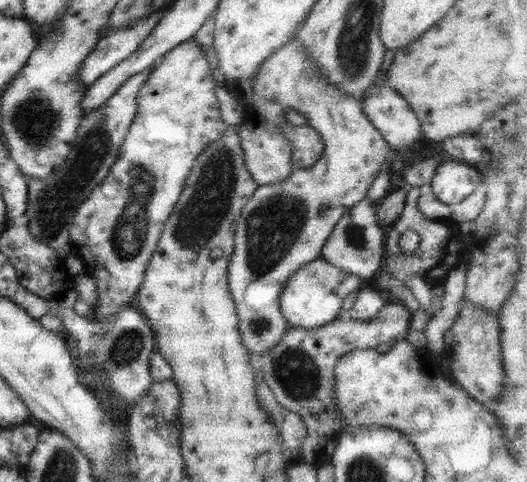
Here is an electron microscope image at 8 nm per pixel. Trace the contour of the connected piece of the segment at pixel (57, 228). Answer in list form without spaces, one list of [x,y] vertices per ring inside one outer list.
[[[153,67],[130,76],[101,108],[85,114],[72,151],[66,156],[65,162],[58,166],[57,172],[51,173],[46,179],[27,177],[28,205],[22,219],[28,222],[29,232],[55,250],[63,262],[72,253],[69,234],[72,218],[79,205],[90,195],[94,186],[103,182],[111,165],[117,160],[119,149],[128,136],[137,112],[138,90]]]

